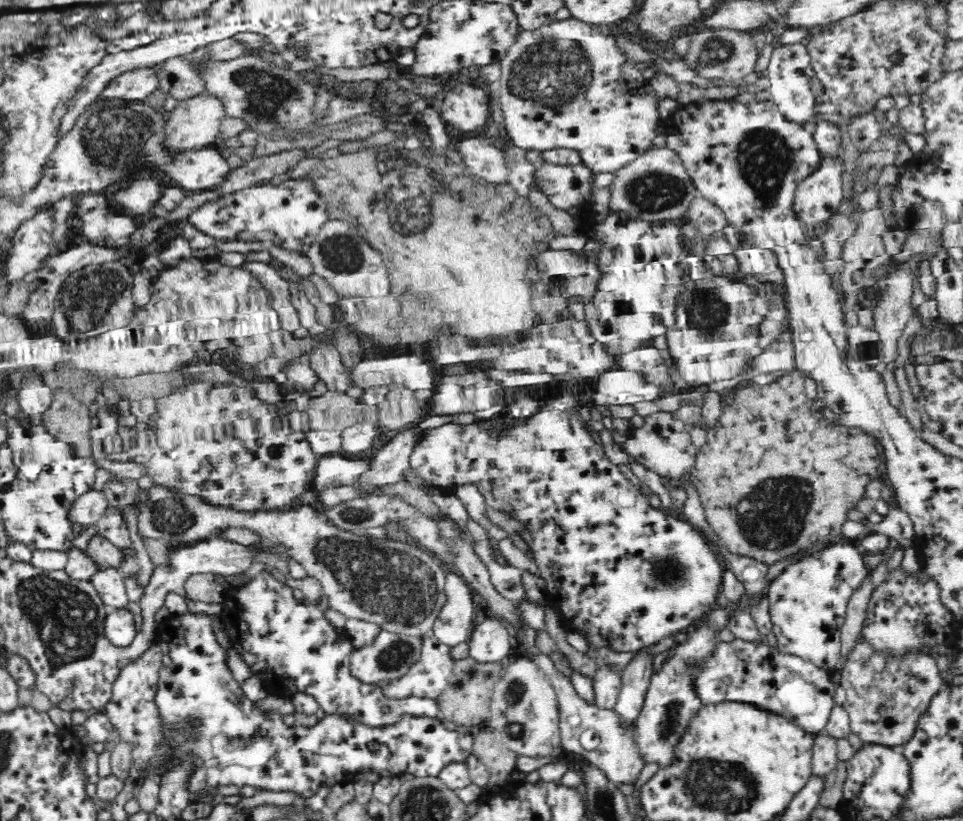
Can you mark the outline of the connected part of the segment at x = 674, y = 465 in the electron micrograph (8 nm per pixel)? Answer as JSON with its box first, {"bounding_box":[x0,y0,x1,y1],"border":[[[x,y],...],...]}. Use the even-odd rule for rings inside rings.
{"bounding_box":[621,412,697,478],"border":[[[654,412],[644,417],[644,424],[631,437],[621,440],[623,451],[646,470],[662,478],[680,478],[690,473],[697,459],[697,448],[690,441],[689,427],[675,412]]]}

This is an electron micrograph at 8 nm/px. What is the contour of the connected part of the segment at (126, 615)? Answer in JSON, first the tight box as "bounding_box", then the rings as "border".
{"bounding_box":[105,607,136,648],"border":[[[127,607],[110,609],[105,619],[105,637],[116,648],[128,648],[136,636],[134,613]]]}

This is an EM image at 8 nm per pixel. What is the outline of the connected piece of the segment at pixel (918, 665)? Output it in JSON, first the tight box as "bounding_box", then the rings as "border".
{"bounding_box":[840,640,946,747],"border":[[[858,640],[854,650],[850,652],[846,664],[841,664],[842,680],[840,685],[846,691],[844,709],[848,711],[851,732],[866,743],[874,743],[887,747],[896,747],[906,744],[914,736],[918,728],[918,720],[922,714],[928,712],[928,706],[932,698],[936,697],[940,690],[946,686],[946,680],[942,677],[934,657],[916,652],[908,656],[883,656],[873,649],[869,642]]]}

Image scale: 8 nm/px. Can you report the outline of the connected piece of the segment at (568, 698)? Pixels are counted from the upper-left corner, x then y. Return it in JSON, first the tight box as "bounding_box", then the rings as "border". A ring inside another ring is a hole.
{"bounding_box":[521,623,644,784],"border":[[[525,623],[522,626],[522,633],[524,633],[521,639],[523,648],[530,651],[529,658],[542,669],[542,672],[547,674],[556,691],[560,711],[561,746],[564,751],[580,754],[585,760],[600,769],[612,782],[624,784],[638,778],[644,764],[637,753],[635,738],[633,737],[634,728],[620,726],[613,710],[598,708],[594,703],[588,703],[587,700],[584,700],[576,692],[567,677],[554,667],[550,657],[538,650],[535,642],[536,631],[530,625]],[[528,645],[530,645],[530,648],[527,648]],[[584,732],[598,736],[597,748],[588,750],[582,744],[582,734]]]}

